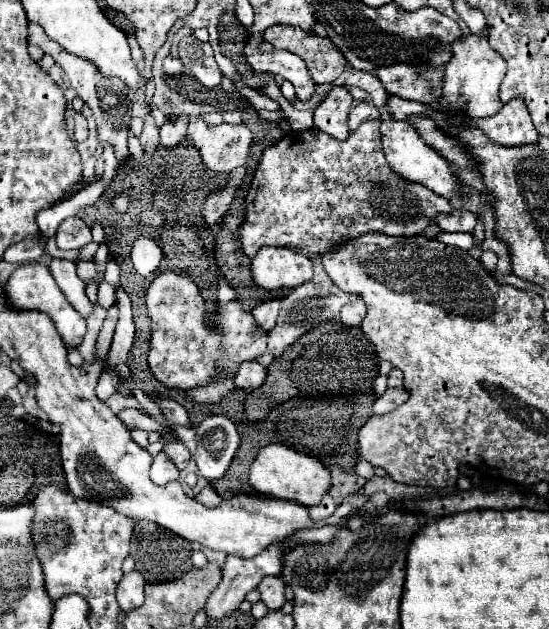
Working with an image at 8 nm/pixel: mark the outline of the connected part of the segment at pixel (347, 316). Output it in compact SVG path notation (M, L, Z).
M355 299L341 309L341 321L349 327L361 325L363 319L365 319L365 303L361 299Z

